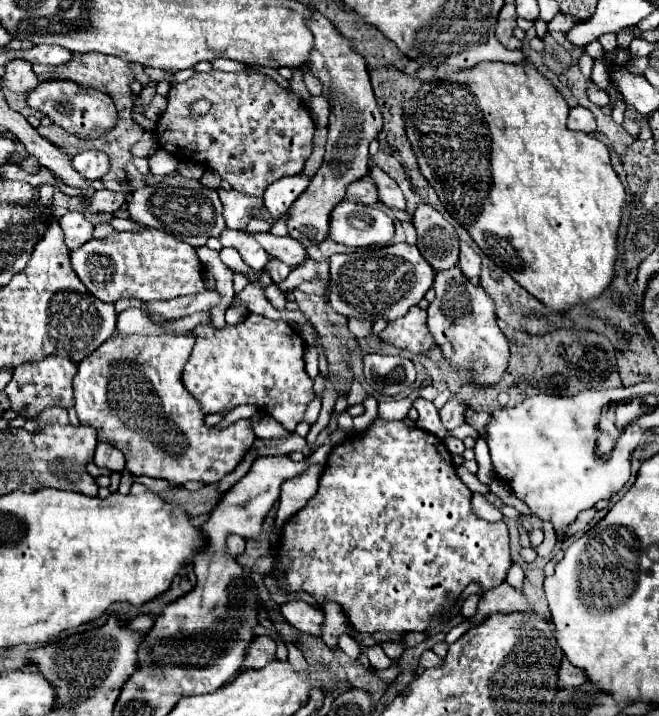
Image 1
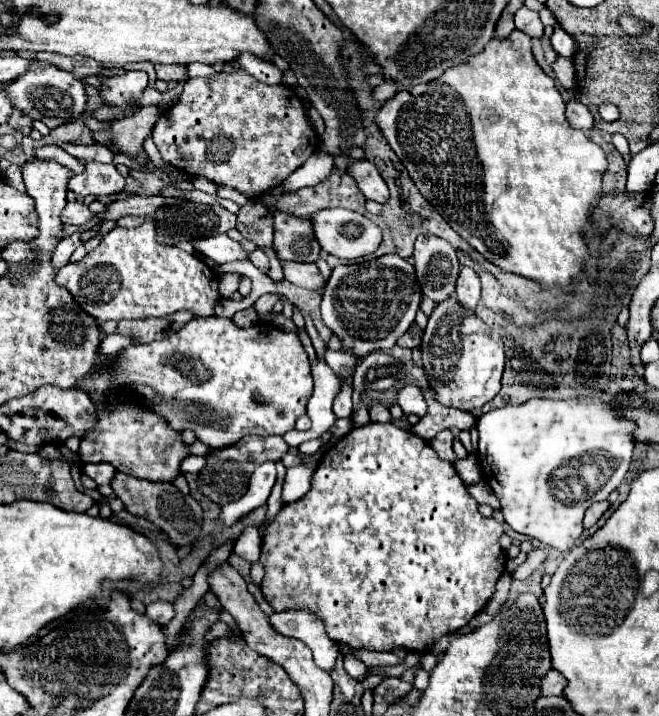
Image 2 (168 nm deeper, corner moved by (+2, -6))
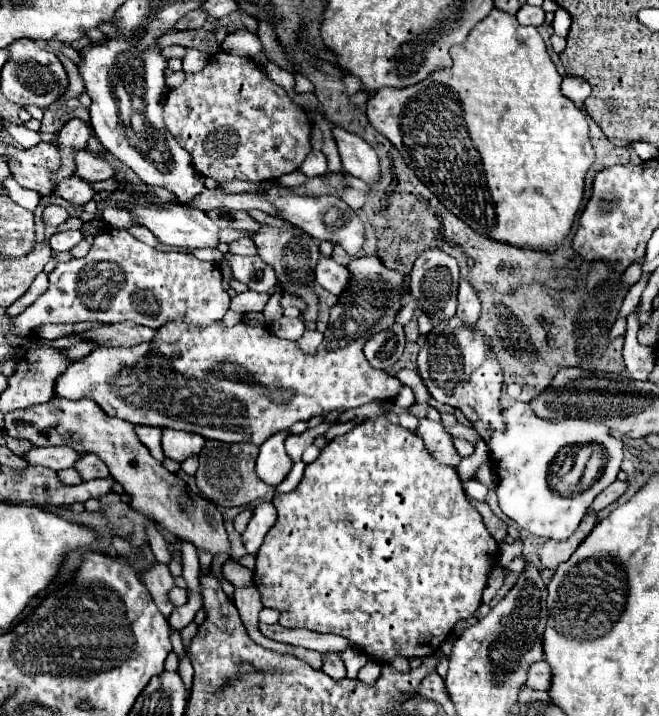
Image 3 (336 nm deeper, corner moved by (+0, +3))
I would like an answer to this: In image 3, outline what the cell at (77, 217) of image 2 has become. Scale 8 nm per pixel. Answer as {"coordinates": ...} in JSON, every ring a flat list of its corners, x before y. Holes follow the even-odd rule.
{"coordinates":[[50,204,50,206,44,208,44,222,46,222,46,226,60,226,68,218,70,218,68,210,62,208,60,204]]}

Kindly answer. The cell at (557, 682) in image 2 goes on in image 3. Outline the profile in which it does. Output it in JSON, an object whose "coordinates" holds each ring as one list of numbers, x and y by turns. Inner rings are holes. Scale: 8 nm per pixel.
{"coordinates":[[546,660,530,666,526,686,534,688,534,690,548,690,552,686,552,668,548,666]]}

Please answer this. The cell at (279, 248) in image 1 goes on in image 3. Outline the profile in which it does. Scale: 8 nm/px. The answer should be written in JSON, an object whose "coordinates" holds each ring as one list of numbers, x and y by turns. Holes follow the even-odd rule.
{"coordinates":[[320,258,314,270,314,278,330,294,340,296,340,292,348,284,348,268,336,264,332,258]]}

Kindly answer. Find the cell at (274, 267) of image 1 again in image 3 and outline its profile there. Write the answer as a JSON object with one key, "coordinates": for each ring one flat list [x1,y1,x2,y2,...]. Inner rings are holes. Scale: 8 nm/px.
{"coordinates":[[240,238,240,240,234,240,230,244,230,252,232,254,244,254,244,256,256,256,258,246,252,242,252,238]]}

